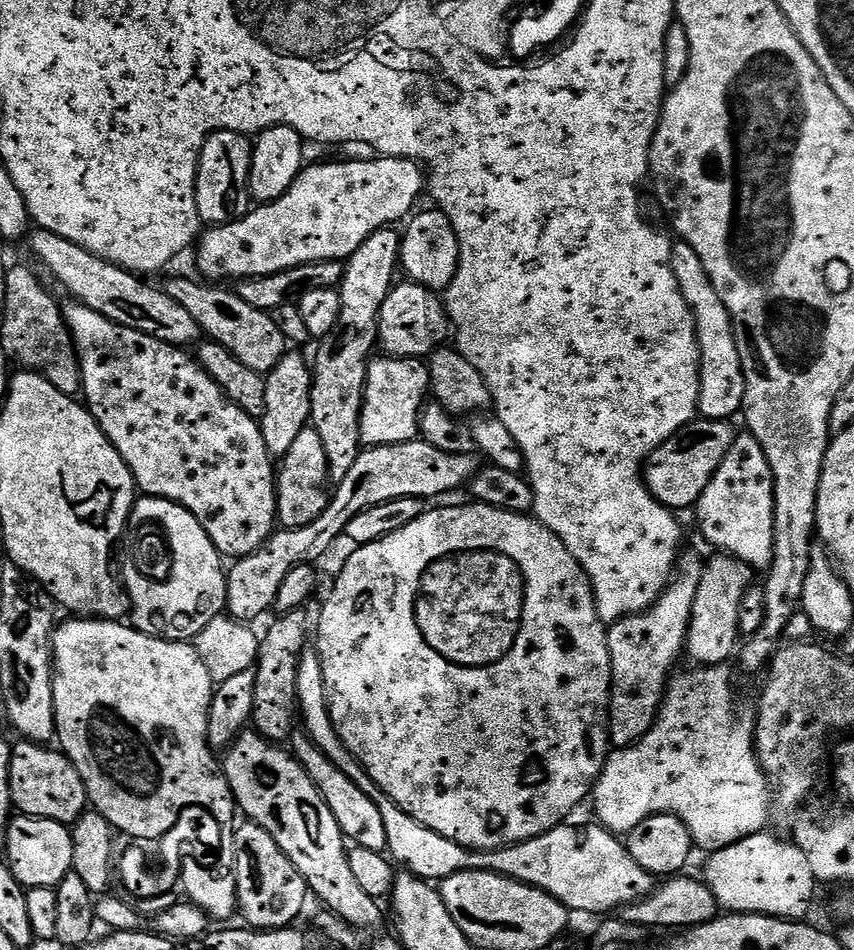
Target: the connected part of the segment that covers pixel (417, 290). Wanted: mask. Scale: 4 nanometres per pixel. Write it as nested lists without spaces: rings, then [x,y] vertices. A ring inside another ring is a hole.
[[[397,283],[382,302],[378,325],[378,344],[390,356],[415,356],[427,358],[445,343],[450,336],[448,309],[441,293],[421,284]]]

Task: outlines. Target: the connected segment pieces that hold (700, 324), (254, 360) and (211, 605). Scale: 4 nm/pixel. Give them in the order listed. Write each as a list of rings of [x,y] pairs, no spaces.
[[[673,243],[672,269],[678,290],[682,290],[682,298],[686,298],[696,323],[696,337],[700,347],[699,415],[705,420],[732,420],[735,412],[737,415],[743,409],[746,394],[746,378],[742,358],[738,354],[736,325],[732,322],[730,310],[726,310],[726,302],[718,298],[718,290],[714,290],[714,282],[710,282],[710,274],[706,274],[702,258],[694,254],[689,244]]]
[[[188,280],[163,281],[164,293],[178,306],[186,309],[190,318],[198,322],[200,331],[211,343],[226,346],[242,366],[250,366],[250,370],[267,374],[282,362],[285,352],[289,351],[290,343],[274,324],[271,314],[258,310],[258,306],[250,306],[250,302],[242,302],[242,298],[235,290],[217,286],[212,282],[200,282],[204,284],[191,284]]]
[[[158,496],[137,499],[127,531],[131,535],[126,545],[132,557],[124,564],[122,583],[128,594],[131,623],[160,640],[191,641],[228,606],[228,578],[225,565],[220,565],[220,552],[194,514]]]

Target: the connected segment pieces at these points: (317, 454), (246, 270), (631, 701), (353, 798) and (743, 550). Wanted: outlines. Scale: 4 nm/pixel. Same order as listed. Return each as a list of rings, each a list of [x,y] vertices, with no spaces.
[[[311,426],[304,428],[298,439],[290,445],[290,450],[279,461],[278,479],[276,482],[276,514],[279,523],[285,528],[301,528],[314,518],[318,518],[328,508],[330,499],[330,477],[328,475],[328,463],[326,462],[326,450],[322,447],[322,438]]]
[[[401,156],[372,159],[376,160],[348,160],[345,164],[309,163],[298,174],[294,186],[282,194],[282,198],[253,207],[240,220],[209,227],[198,240],[200,253],[196,256],[196,264],[204,275],[201,277],[212,282],[239,282],[255,276],[269,276],[306,262],[347,261],[354,250],[358,250],[358,246],[370,238],[370,234],[379,228],[395,225],[395,220],[403,221],[417,207],[416,199],[420,191],[423,193],[426,188],[425,169],[415,160]]]
[[[686,552],[677,559],[674,575],[664,593],[656,599],[656,603],[650,605],[645,612],[623,616],[607,629],[606,647],[610,650],[612,667],[612,694],[608,698],[608,739],[613,749],[632,747],[656,723],[656,718],[660,715],[660,706],[664,703],[664,693],[668,691],[670,677],[674,672],[672,667],[680,655],[685,655],[694,598],[698,594],[698,582],[702,582],[705,565],[703,559],[699,560],[694,553]]]
[[[302,730],[293,731],[289,737],[288,744],[292,754],[301,766],[310,774],[311,780],[318,786],[324,801],[330,806],[331,813],[339,822],[340,829],[345,837],[355,846],[362,849],[384,852],[387,849],[386,832],[382,821],[382,814],[378,811],[378,806],[370,801],[370,798],[363,794],[342,770],[336,766],[316,746]]]
[[[737,435],[730,454],[714,474],[710,486],[702,490],[694,509],[700,532],[713,544],[713,549],[737,558],[753,570],[766,570],[774,558],[774,474],[758,438]]]

